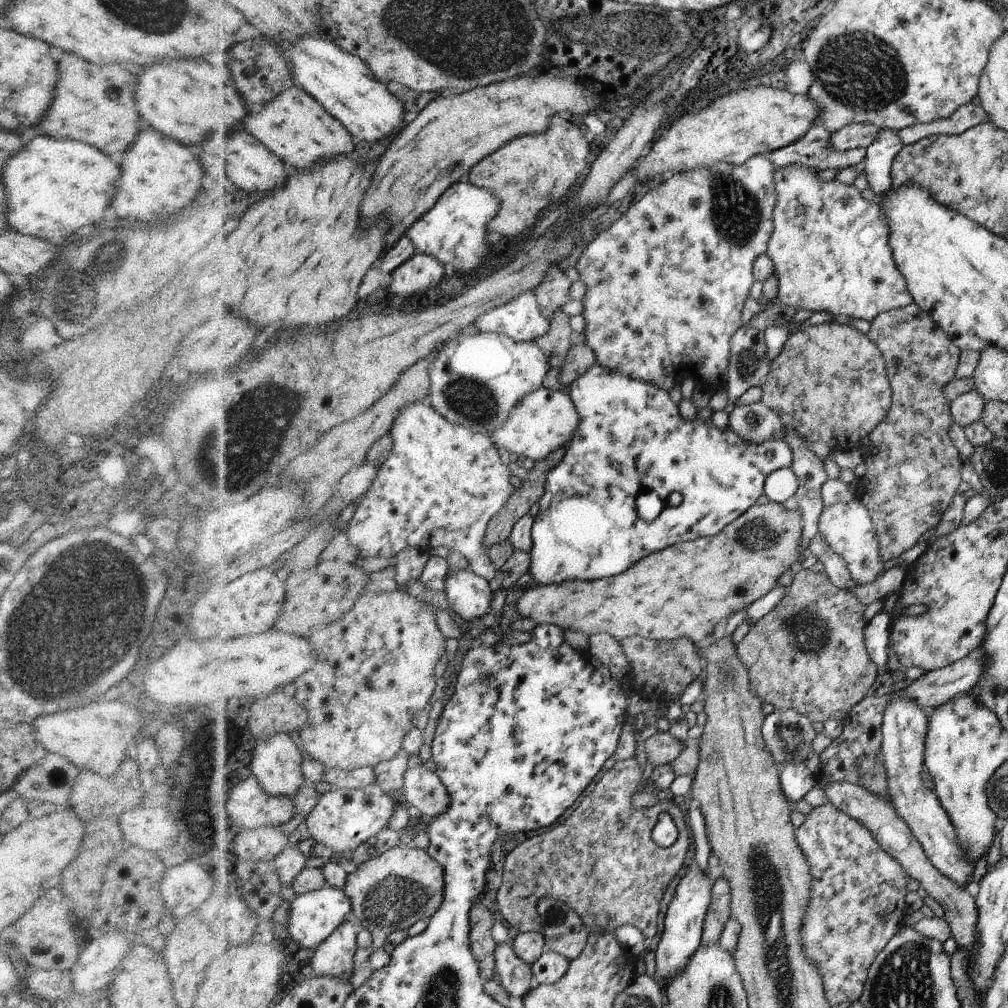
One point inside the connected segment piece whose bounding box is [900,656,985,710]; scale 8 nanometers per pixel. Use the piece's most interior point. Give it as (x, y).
(934, 688)

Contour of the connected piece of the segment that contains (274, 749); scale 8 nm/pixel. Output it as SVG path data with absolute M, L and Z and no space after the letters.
M278 733L267 741L258 742L252 763L253 774L259 778L268 794L294 798L294 794L302 790L302 786L309 784L305 774L305 762L304 754L294 742L294 738L286 733Z

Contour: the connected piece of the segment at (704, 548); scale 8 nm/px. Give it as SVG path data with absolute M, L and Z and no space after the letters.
M774 501L756 503L722 532L682 542L680 546L670 546L660 554L652 554L652 558L644 558L640 566L632 566L632 570L626 570L616 578L566 581L560 585L536 584L518 600L518 616L529 617L539 624L556 625L563 631L582 632L589 637L608 632L618 642L628 636L644 636L652 640L690 639L695 644L704 636L712 635L714 626L722 618L766 596L772 588L777 587L778 577L788 568L799 568L800 557L805 554L800 540L803 525L803 514L799 509L789 510Z

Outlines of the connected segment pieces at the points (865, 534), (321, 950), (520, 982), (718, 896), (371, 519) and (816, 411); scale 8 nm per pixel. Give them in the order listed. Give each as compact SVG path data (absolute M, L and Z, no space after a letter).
M858 497L848 502L842 501L823 507L818 524L820 536L827 541L827 545L836 554L845 560L855 584L867 585L876 579L883 568L879 555L879 541L875 535L875 525L870 511Z
M348 921L316 950L311 962L313 975L336 977L348 983L353 978L358 948L358 930Z
M510 942L497 949L496 972L498 982L509 996L523 999L532 990L531 966L515 953Z
M719 875L711 888L706 924L703 926L702 944L707 947L719 942L726 921L731 918L731 888Z
M420 401L405 409L390 435L395 440L393 456L383 464L375 483L362 498L349 522L347 533L350 543L360 550L360 557L364 560L378 556L396 559L407 548L430 551L447 546L469 560L473 573L491 581L496 572L483 540L488 520L496 516L500 508L504 508L512 494L512 484L510 469L502 464L490 436L452 422L440 414L430 401Z
M828 321L827 323L819 325L802 326L802 328L798 329L795 333L790 334L782 343L782 350L780 354L772 360L770 368L770 372L765 378L766 382L761 386L761 401L783 420L784 426L786 426L788 430L793 428L805 441L822 442L834 449L846 448L846 446L848 446L848 448L860 449L860 440L866 438L868 434L871 434L877 426L884 422L892 405L893 390L891 389L890 375L887 373L886 360L883 358L882 351L879 349L879 346L876 346L875 342L871 342L871 339L867 335L849 324L843 325L836 321Z

